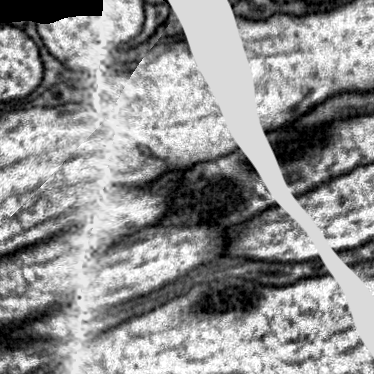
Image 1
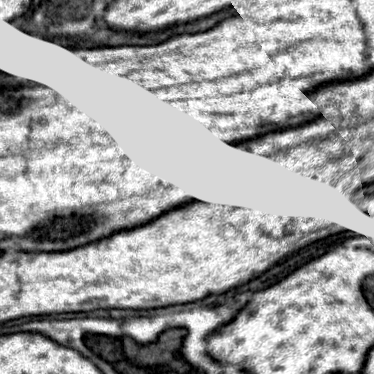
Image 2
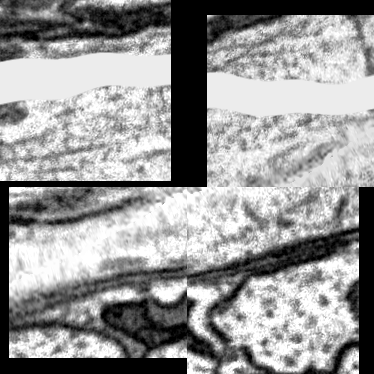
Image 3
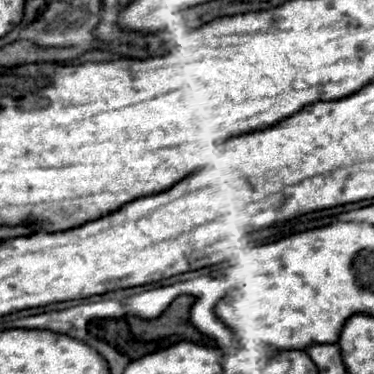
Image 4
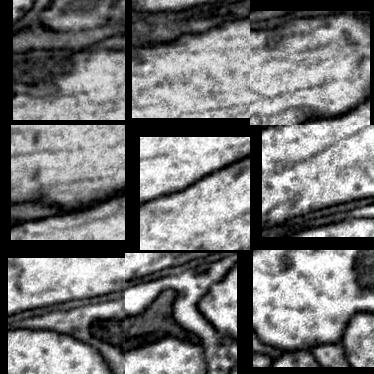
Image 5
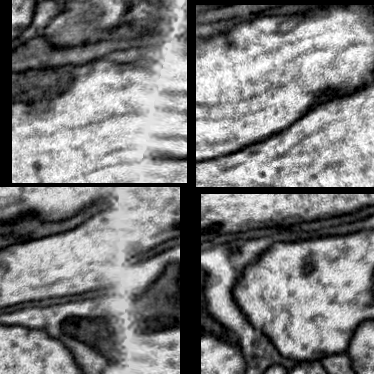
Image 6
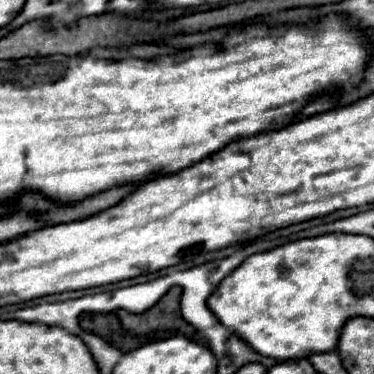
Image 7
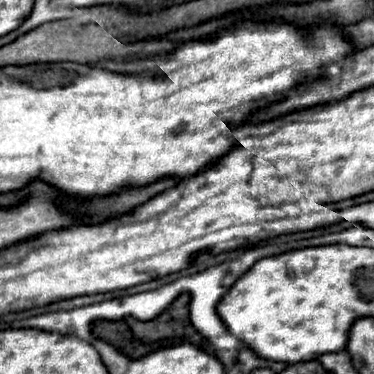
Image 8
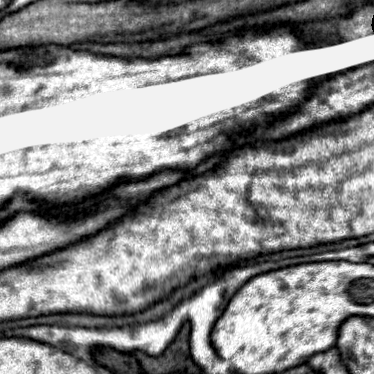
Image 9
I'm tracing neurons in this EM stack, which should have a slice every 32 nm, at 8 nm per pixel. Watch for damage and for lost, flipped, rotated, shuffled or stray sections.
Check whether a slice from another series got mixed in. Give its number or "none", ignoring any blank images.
1

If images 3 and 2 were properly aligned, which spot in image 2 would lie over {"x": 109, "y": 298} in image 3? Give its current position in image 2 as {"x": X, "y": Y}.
{"x": 87, "y": 326}

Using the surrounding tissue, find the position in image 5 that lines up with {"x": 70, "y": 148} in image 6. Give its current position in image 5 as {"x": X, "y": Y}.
{"x": 75, "y": 129}

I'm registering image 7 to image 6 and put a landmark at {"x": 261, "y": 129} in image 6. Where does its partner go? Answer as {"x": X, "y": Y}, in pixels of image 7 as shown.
{"x": 246, "y": 127}

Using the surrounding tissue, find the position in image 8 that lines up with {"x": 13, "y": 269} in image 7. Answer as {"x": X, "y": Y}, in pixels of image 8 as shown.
{"x": 24, "y": 270}

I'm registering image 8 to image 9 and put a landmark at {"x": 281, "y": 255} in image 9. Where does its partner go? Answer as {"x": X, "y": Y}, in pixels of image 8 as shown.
{"x": 284, "y": 237}

